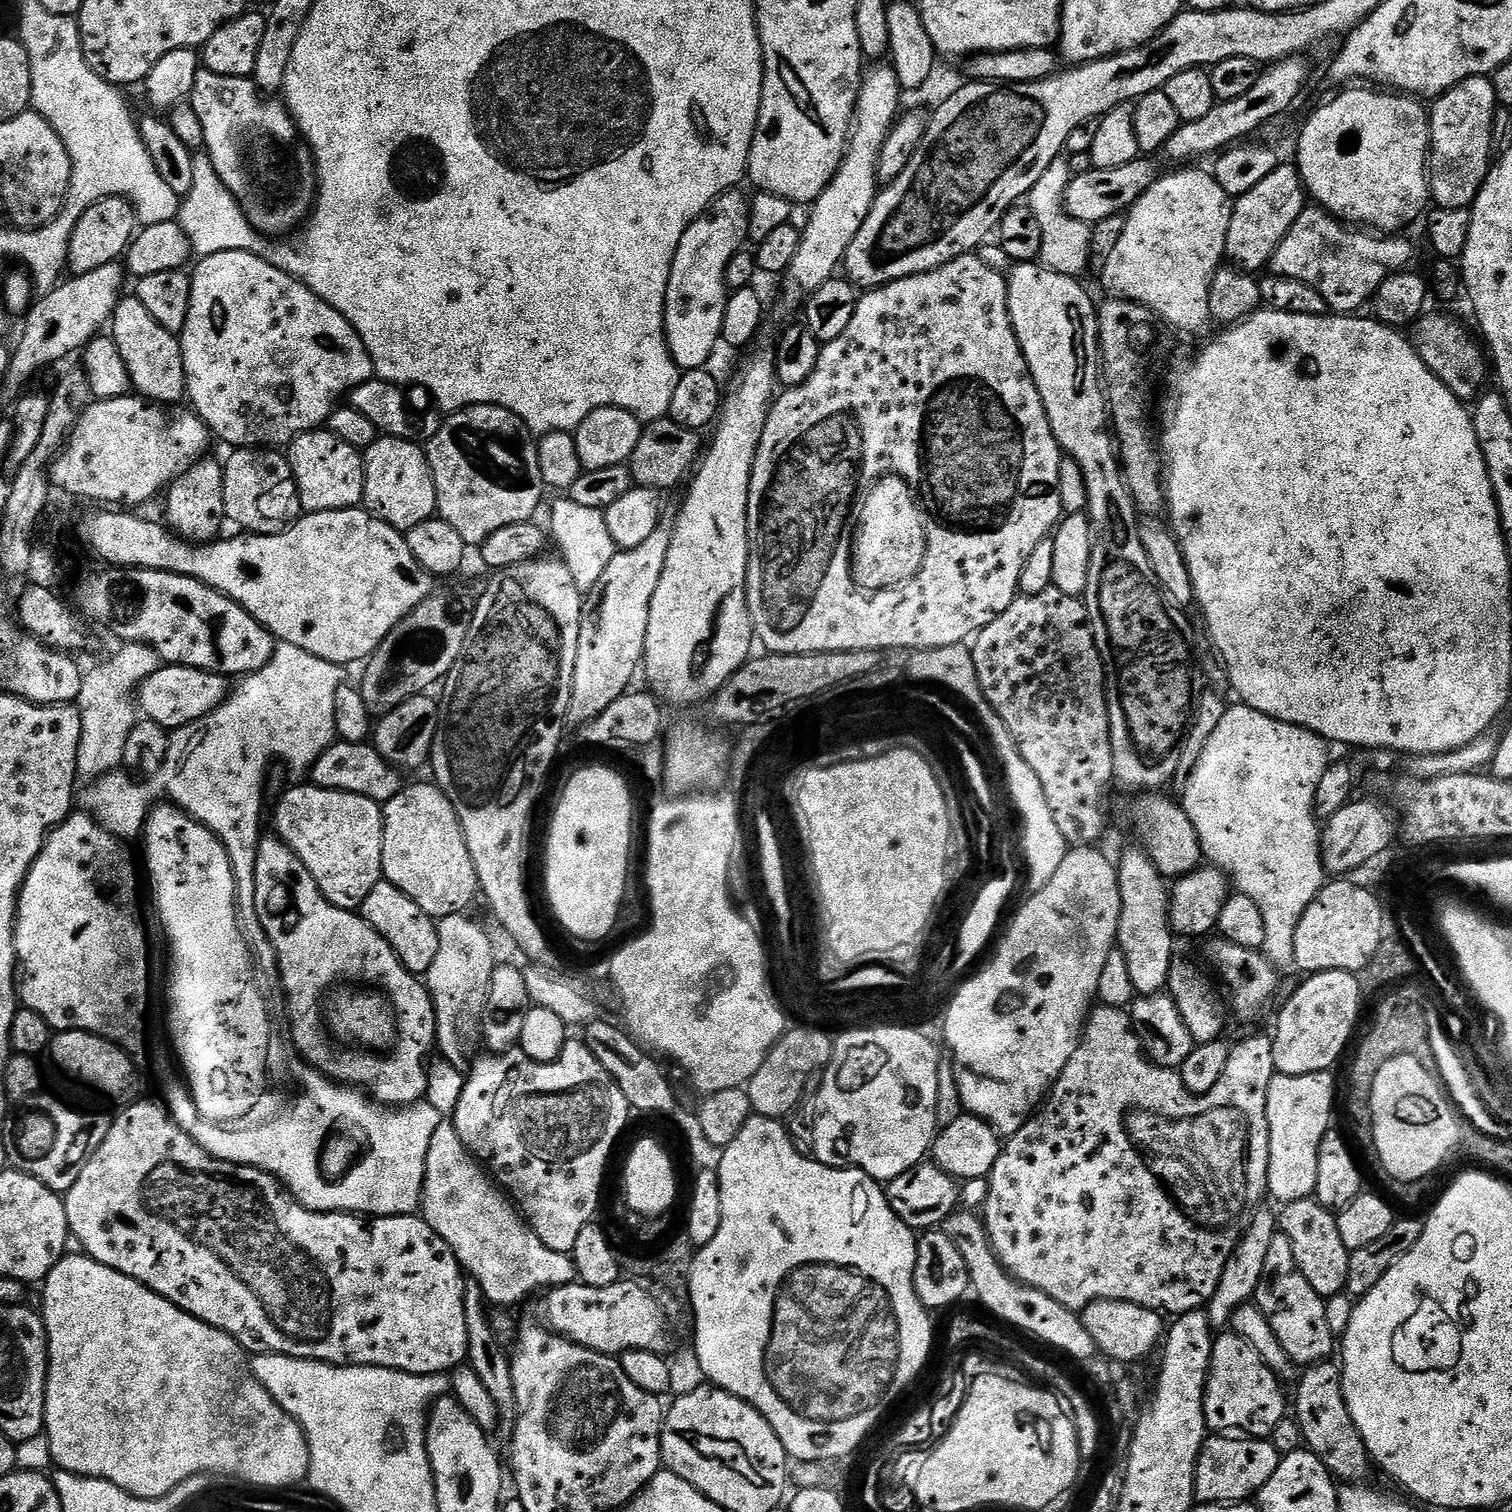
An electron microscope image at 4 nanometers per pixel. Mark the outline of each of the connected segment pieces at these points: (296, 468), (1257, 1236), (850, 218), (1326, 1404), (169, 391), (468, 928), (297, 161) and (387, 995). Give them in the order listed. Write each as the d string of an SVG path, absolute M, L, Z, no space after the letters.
M317 430L302 434L292 441L286 457L296 480L299 507L305 513L354 508L363 501L364 457L361 449L342 442L333 432Z
M1261 1206L1251 1213L1248 1226L1244 1230L1244 1236L1238 1242L1238 1246L1226 1262L1226 1268L1222 1270L1222 1278L1218 1282L1218 1290L1214 1290L1212 1299L1206 1305L1208 1321L1213 1329L1224 1330L1232 1323L1234 1310L1238 1310L1244 1304L1249 1303L1255 1297L1258 1290L1258 1282L1262 1278L1262 1266L1266 1266L1266 1253L1270 1250L1270 1242L1278 1235L1278 1216L1275 1211L1271 1212L1267 1206Z
M891 66L873 68L876 69L869 76L867 73L860 85L854 127L850 133L844 160L824 193L811 205L812 213L808 216L808 225L803 225L800 234L798 254L794 254L794 262L790 262L788 267L788 281L784 284L784 304L788 308L799 309L813 292L837 275L844 255L848 253L850 242L854 242L858 230L862 230L862 222L866 222L872 204L876 201L878 158L892 125L901 115L902 89Z
M1336 1362L1309 1364L1303 1369L1296 1384L1296 1412L1294 1419L1303 1436L1308 1451L1328 1467L1328 1471L1340 1482L1364 1482L1368 1476L1370 1457L1350 1418L1350 1410L1344 1401L1340 1385L1340 1366Z
M128 294L121 299L110 321L110 335L118 346L118 354L122 354L122 362L126 362L133 389L144 400L161 406L176 406L181 403L180 399L185 399L184 363L177 333L159 324L154 314L142 306L139 295Z
M460 913L443 916L437 921L438 953L430 970L424 974L425 987L435 1006L437 1049L443 1059L460 1071L469 1067L470 1038L481 1023L493 970L498 965L489 936L469 918Z
M202 70L194 78L194 90L190 97L190 103L194 114L198 114L198 122L202 122L202 134L204 135L203 151L207 153L214 170L218 174L218 178L225 184L241 210L244 211L250 226L261 234L270 234L268 232L284 232L287 228L294 227L295 224L303 225L306 217L309 215L310 205L314 200L314 157L312 149L305 144L304 137L296 129L296 123L293 122L292 115L288 112L287 107L279 99L265 98L251 79L243 76L219 76L207 70Z
M336 976L324 992L320 992L320 1000L316 1000L316 1012L320 1012L320 1036L324 1036L324 1044L328 1044L328 1052L332 1056L372 1056L372 1060L392 1060L396 1052L400 1052L400 1008L396 1008L396 1000L392 1000L392 992L388 992L388 984L380 984L380 980L364 980L364 976Z

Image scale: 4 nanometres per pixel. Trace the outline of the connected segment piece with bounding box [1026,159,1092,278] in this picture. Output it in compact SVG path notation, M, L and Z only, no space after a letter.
M1063 159L1056 160L1048 167L1046 174L1038 178L1038 182L1026 197L1026 204L1031 208L1034 218L1038 218L1038 226L1042 226L1042 250L1038 257L1039 263L1058 274L1080 278L1083 277L1083 272L1089 271L1090 268L1092 229L1064 211L1064 195L1068 189L1069 179L1069 165Z

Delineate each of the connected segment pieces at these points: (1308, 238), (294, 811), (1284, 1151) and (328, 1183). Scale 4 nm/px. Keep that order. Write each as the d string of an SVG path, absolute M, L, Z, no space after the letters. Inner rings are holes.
M1308 206L1290 226L1290 234L1274 250L1271 275L1298 278L1314 286L1336 314L1356 314L1376 295L1378 286L1396 272L1405 271L1412 260L1412 244L1400 234L1380 235L1353 230L1319 206Z
M311 782L300 784L277 802L274 832L302 858L334 906L359 909L366 894L383 877L384 813L381 805L362 794L318 788Z
M1331 1071L1301 1076L1273 1075L1266 1098L1266 1118L1270 1134L1270 1162L1266 1192L1283 1206L1315 1197L1318 1186L1318 1154L1322 1138L1333 1127L1332 1103L1336 1100L1336 1080Z
M332 1086L328 1092L328 1097L323 1100L320 1094L317 1094L318 1088L296 1088L296 1096L300 1096L300 1100L296 1100L297 1112L291 1114L288 1118L282 1119L276 1126L270 1126L268 1128L260 1128L257 1132L248 1132L243 1134L230 1134L225 1126L212 1126L207 1132L195 1131L193 1133L194 1142L198 1142L198 1146L202 1146L202 1150L206 1150L206 1154L210 1154L216 1160L225 1160L231 1164L237 1164L238 1166L250 1166L251 1168L257 1168L262 1170L266 1174L275 1176L280 1181L281 1185L287 1191L291 1192L292 1197L299 1202L303 1208L308 1208L311 1212L343 1212L345 1214L359 1214L364 1218L375 1218L377 1216L411 1216L420 1207L420 1200L424 1197L424 1175L426 1174L426 1154L430 1150L430 1138L434 1138L434 1130L438 1130L438 1126L442 1123L442 1116L438 1110L434 1110L433 1106L428 1103L421 1102L415 1106L404 1106L399 1110L393 1110L388 1106L377 1106L375 1103L367 1102L363 1104L359 1100L357 1093L352 1090L345 1090L340 1086ZM338 1142L344 1142L350 1146L350 1158L344 1166L342 1172L338 1174L330 1174L326 1172L326 1166L324 1166L324 1160L326 1160L326 1154L328 1150L338 1144Z

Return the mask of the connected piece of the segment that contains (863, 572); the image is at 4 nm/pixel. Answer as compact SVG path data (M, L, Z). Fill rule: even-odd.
M891 474L881 477L867 496L854 530L852 545L853 580L861 591L884 591L899 587L916 576L925 562L928 536L925 534L924 514L912 488L900 476Z

